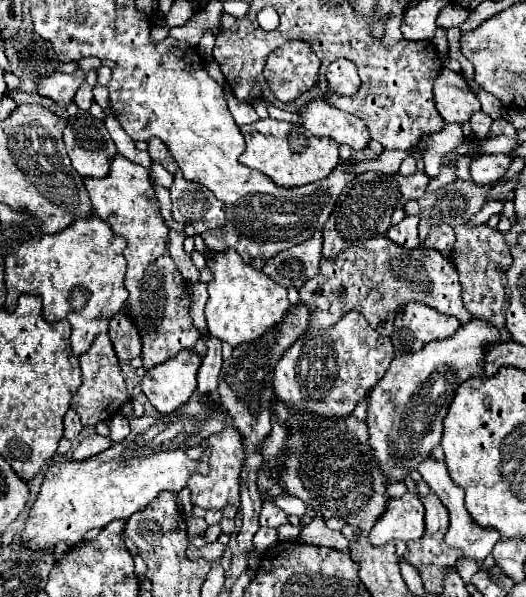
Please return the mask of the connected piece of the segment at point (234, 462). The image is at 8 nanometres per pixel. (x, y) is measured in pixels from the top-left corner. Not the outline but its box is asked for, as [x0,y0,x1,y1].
[188,424,246,510]

